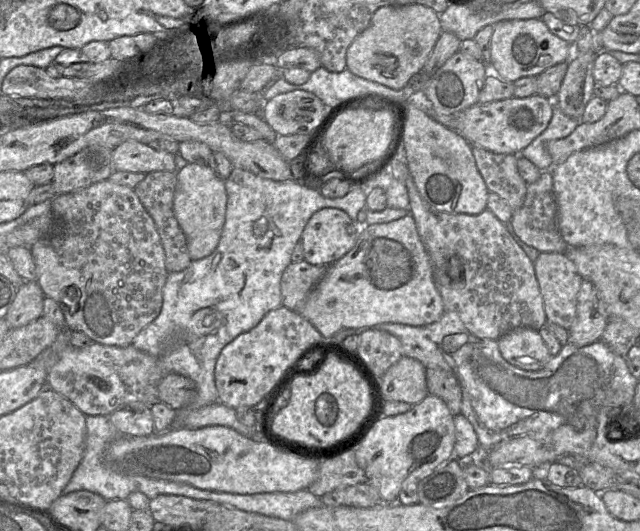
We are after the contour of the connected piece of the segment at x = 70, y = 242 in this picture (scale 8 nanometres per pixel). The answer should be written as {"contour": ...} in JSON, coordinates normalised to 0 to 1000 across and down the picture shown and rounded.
{"contour":[[[170,339],[88,367],[80,380],[80,401],[81,435],[47,465],[58,533],[69,556],[88,567],[95,580],[103,620],[128,625],[159,650],[205,650],[216,627],[248,593],[263,520],[256,467],[238,409],[209,356]]]}

